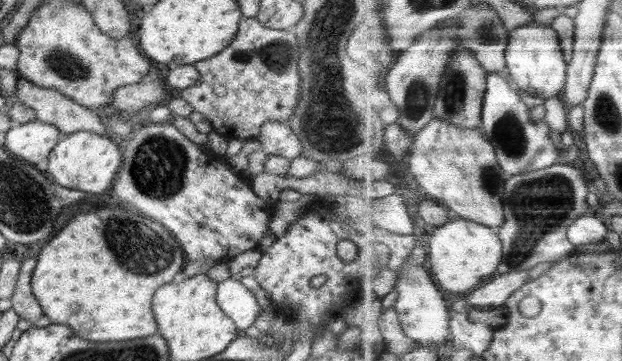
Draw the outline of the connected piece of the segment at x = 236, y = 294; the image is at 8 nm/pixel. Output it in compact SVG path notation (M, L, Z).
M231 277L217 283L215 298L238 329L247 330L263 311L254 294L240 280Z

